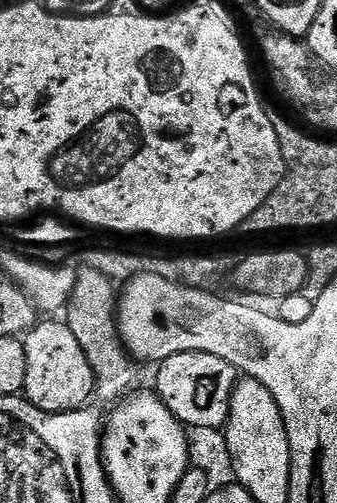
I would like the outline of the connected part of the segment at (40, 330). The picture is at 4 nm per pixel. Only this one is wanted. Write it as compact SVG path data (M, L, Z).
M39 321L24 336L26 344L25 399L34 407L59 415L61 411L79 411L91 402L94 395L95 364L86 356L83 340L72 333L65 321Z

